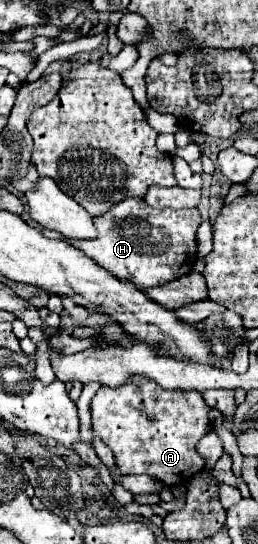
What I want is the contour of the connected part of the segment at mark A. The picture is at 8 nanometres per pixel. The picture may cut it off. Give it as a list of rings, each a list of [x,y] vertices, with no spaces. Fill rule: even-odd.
[[[129,380],[129,384],[119,388],[101,386],[101,390],[91,400],[93,430],[113,450],[121,474],[149,474],[159,478],[165,486],[183,486],[191,480],[191,476],[205,468],[205,458],[197,452],[197,442],[213,428],[209,410],[211,408],[205,404],[199,392],[163,390],[161,386],[153,384],[153,380]]]

